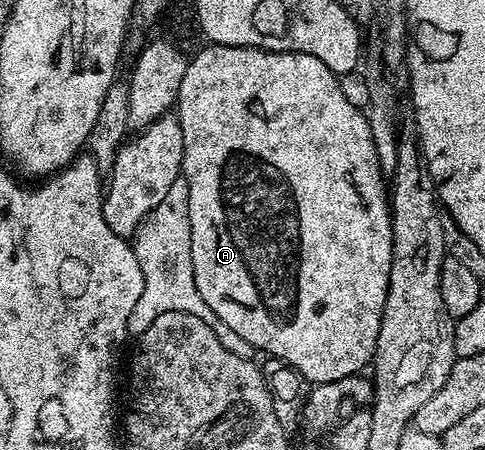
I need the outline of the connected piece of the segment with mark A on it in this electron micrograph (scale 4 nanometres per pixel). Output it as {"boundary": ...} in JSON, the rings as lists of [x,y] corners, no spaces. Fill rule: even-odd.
{"boundary":[[[209,44],[202,52],[191,56],[187,70],[179,82],[179,94],[175,105],[175,115],[183,126],[183,162],[181,170],[183,179],[189,187],[189,217],[191,218],[191,266],[193,267],[193,281],[207,306],[213,311],[213,316],[219,322],[227,322],[239,338],[249,344],[250,349],[266,352],[266,357],[280,360],[282,364],[289,364],[310,384],[335,382],[339,378],[347,378],[364,373],[372,365],[375,346],[379,342],[379,326],[383,322],[383,306],[387,302],[389,289],[389,275],[391,274],[391,258],[393,257],[393,213],[391,211],[391,196],[387,191],[387,176],[379,166],[379,154],[375,154],[375,138],[371,136],[371,126],[368,115],[351,102],[347,102],[347,94],[343,94],[338,73],[332,72],[319,58],[306,52],[269,52],[266,48],[244,48],[243,46],[223,46]]]}

